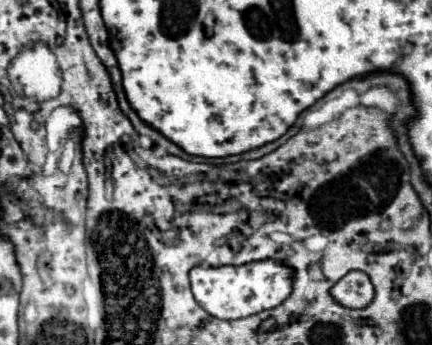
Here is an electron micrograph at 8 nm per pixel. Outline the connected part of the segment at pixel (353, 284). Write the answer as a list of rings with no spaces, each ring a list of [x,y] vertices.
[[[348,272],[334,288],[332,296],[346,308],[366,308],[374,300],[374,286],[362,272]]]

